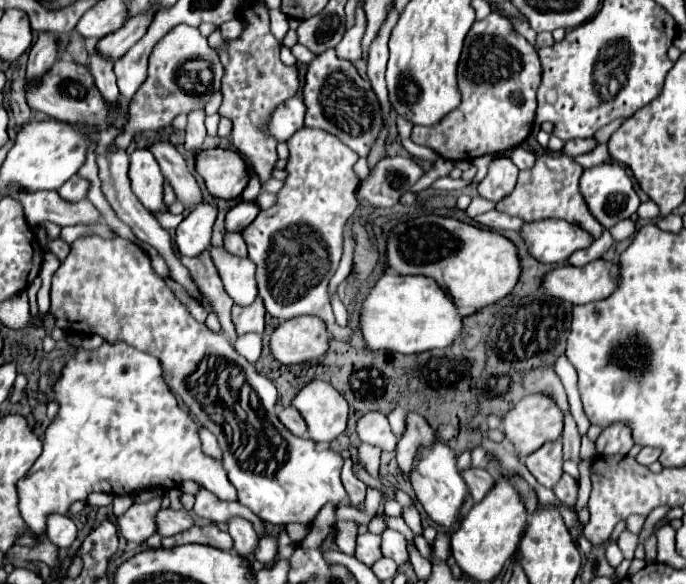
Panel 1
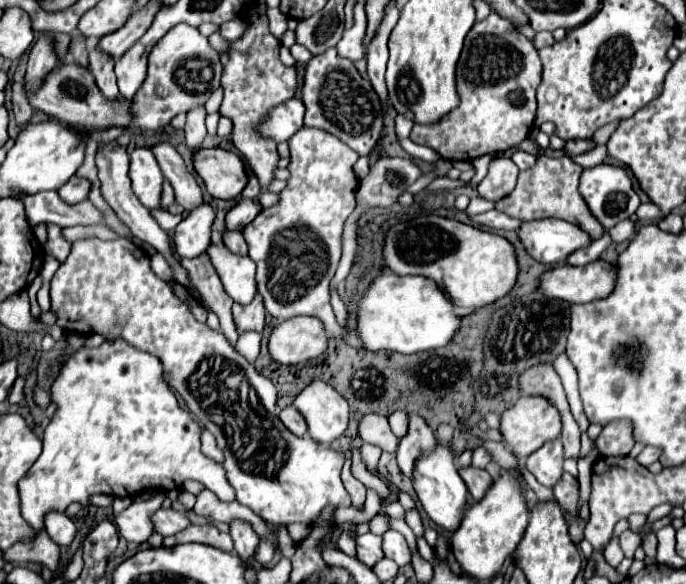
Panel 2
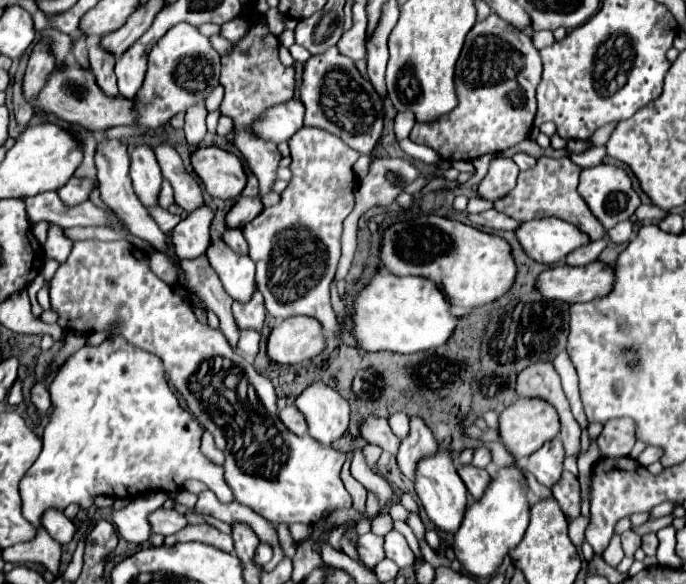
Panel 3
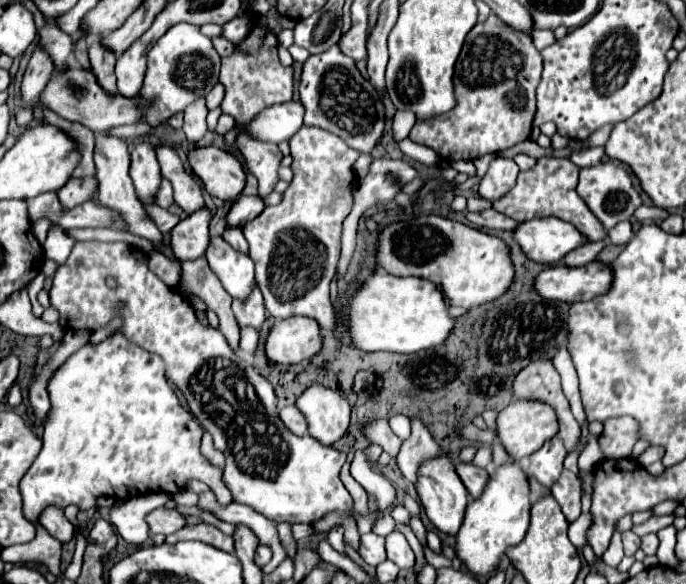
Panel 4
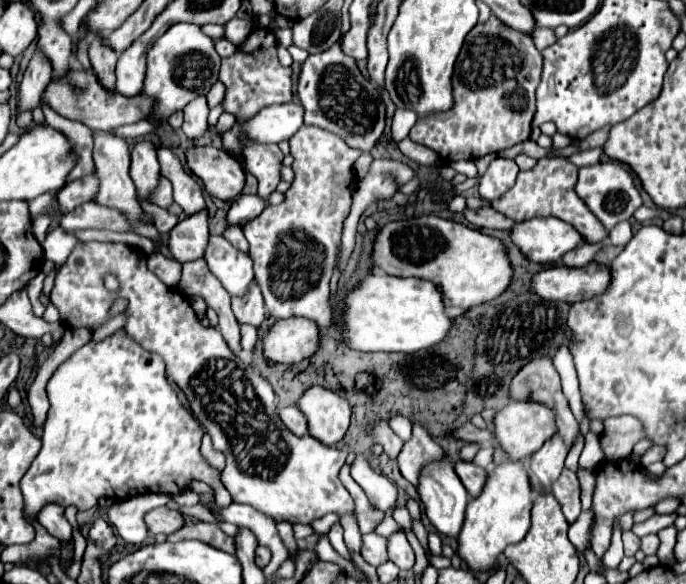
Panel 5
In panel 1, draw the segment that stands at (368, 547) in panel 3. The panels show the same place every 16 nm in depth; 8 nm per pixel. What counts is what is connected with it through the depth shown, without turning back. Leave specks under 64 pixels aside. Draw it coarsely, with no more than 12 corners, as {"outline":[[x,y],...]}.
{"outline":[[380,536],[356,538],[356,558],[372,566],[382,558]]}

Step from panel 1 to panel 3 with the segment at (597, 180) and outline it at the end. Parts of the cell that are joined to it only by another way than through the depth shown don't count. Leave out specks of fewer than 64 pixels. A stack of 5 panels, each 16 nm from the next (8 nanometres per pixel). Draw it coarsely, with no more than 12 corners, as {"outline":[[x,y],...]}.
{"outline":[[582,168],[578,194],[606,230],[642,204],[624,168]]}

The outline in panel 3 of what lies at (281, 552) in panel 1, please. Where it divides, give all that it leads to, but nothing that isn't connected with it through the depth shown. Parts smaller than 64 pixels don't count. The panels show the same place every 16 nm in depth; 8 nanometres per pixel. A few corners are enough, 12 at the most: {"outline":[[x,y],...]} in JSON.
{"outline":[[277,526],[277,533],[285,556],[296,553],[297,544],[291,537],[289,526]]}

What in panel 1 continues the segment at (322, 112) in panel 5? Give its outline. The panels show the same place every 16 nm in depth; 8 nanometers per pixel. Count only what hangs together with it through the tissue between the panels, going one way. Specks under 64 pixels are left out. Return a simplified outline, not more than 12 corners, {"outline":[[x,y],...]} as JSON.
{"outline":[[336,50],[306,70],[304,124],[368,156],[382,130],[368,80]]}

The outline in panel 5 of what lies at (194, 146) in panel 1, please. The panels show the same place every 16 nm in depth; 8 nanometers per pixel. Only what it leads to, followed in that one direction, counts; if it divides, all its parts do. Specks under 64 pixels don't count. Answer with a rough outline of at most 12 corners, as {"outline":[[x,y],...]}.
{"outline":[[206,96],[184,108],[182,130],[190,140],[208,128]]}

